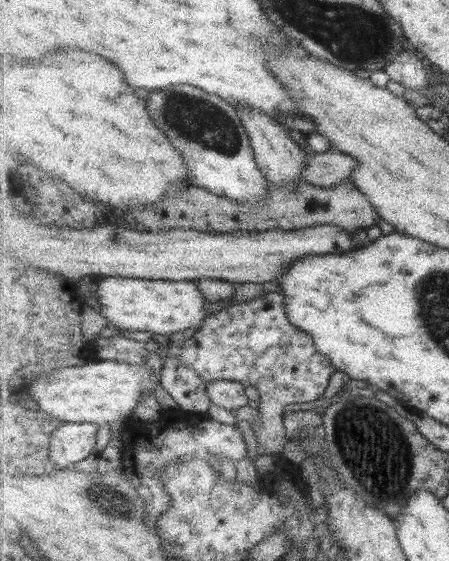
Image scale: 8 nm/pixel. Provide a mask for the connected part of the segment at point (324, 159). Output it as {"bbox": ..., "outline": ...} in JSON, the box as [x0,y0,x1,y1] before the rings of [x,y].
{"bbox":[304,149,359,188],"outline":[[[339,149],[309,153],[305,159],[304,181],[323,188],[335,187],[343,181],[351,182],[359,160]]]}

